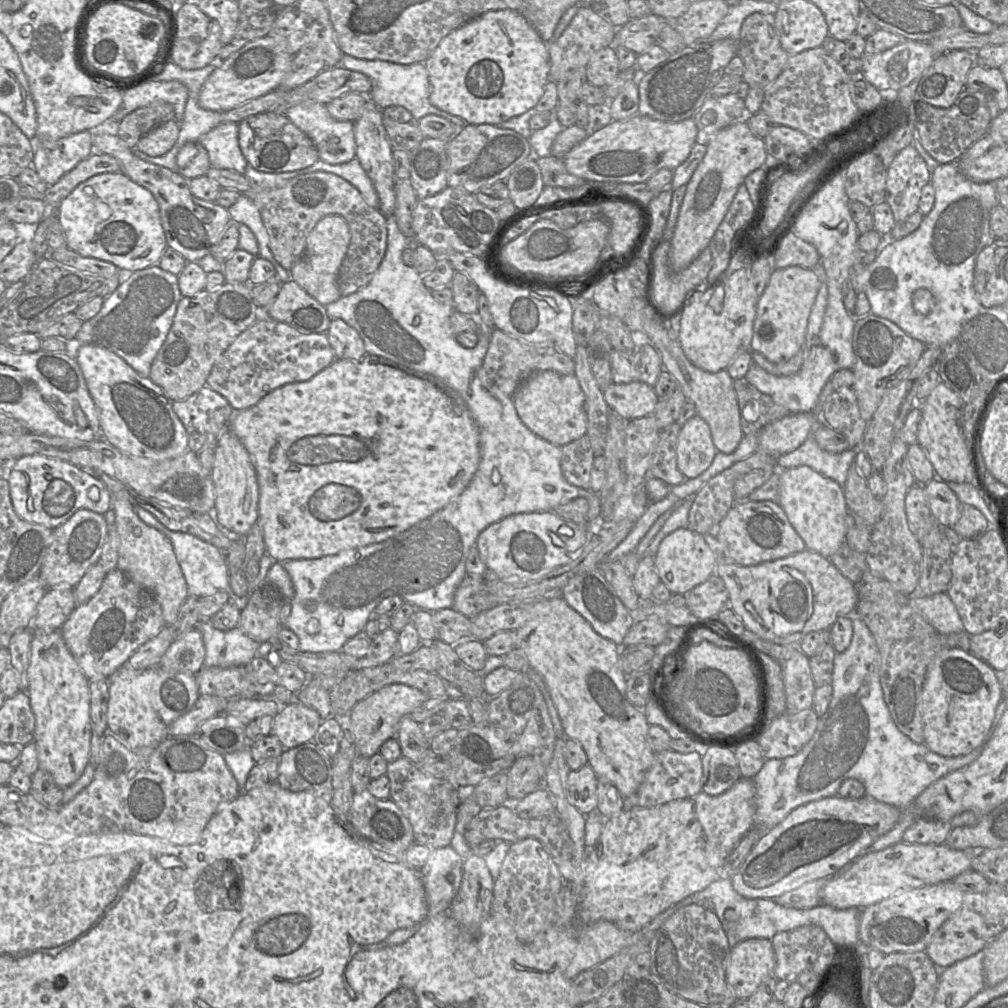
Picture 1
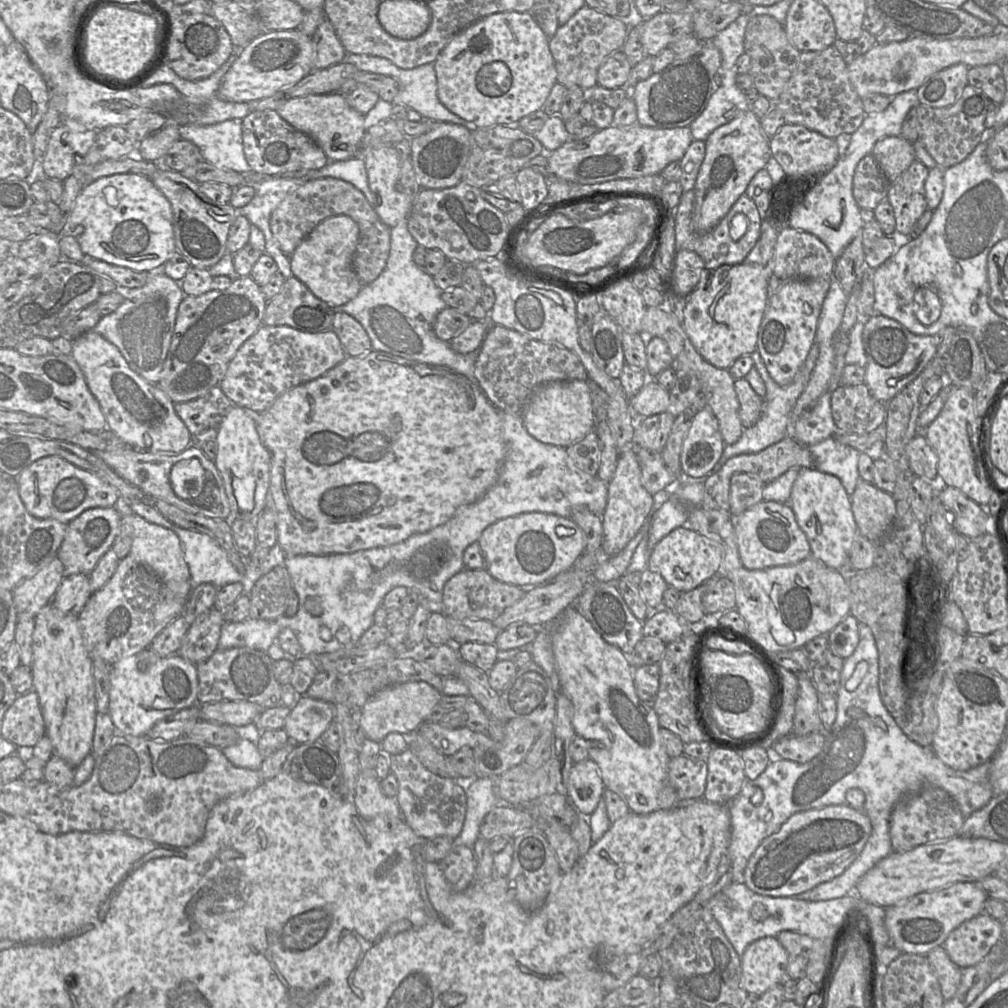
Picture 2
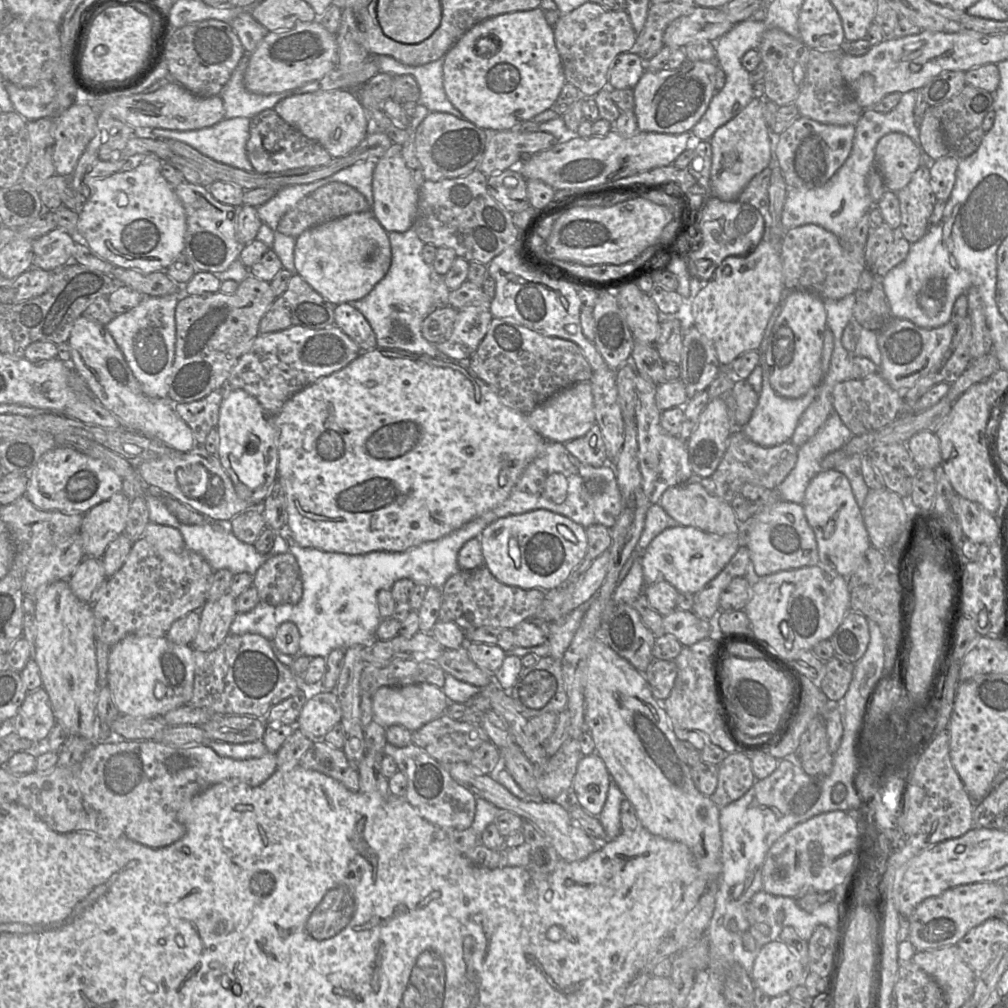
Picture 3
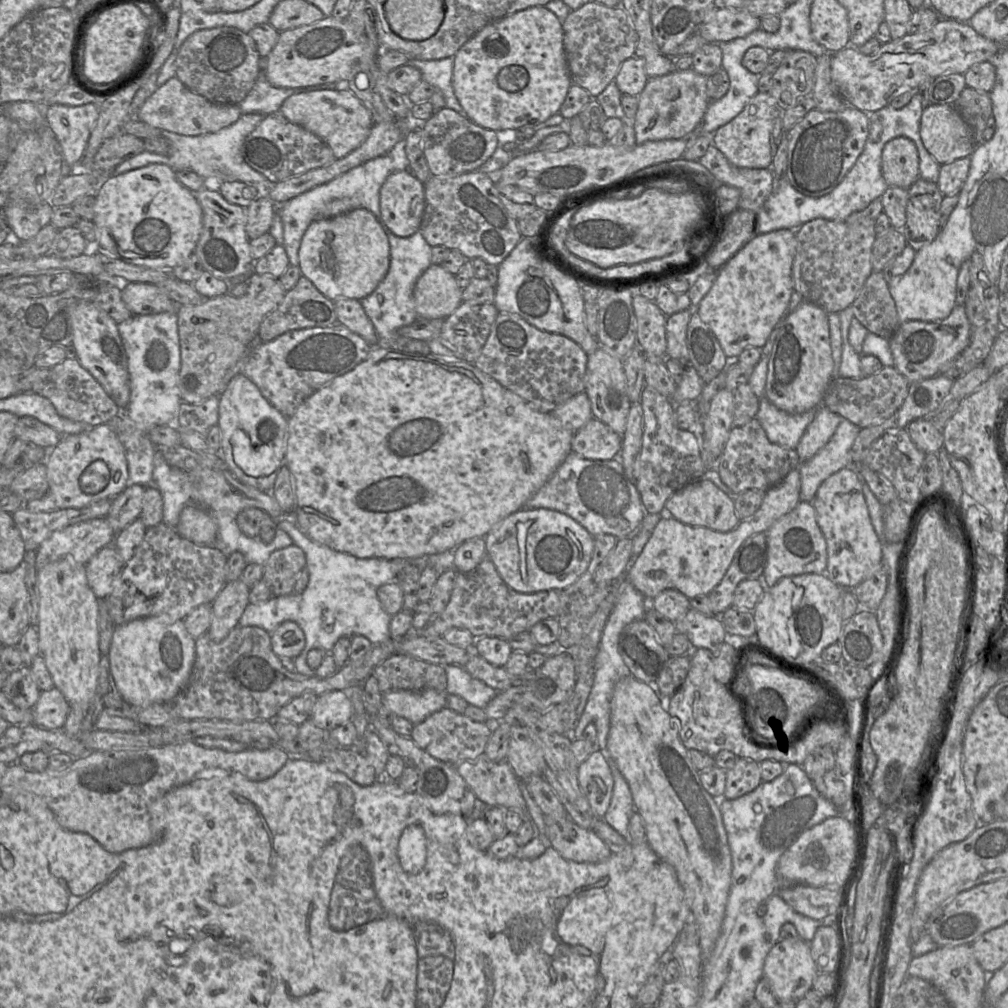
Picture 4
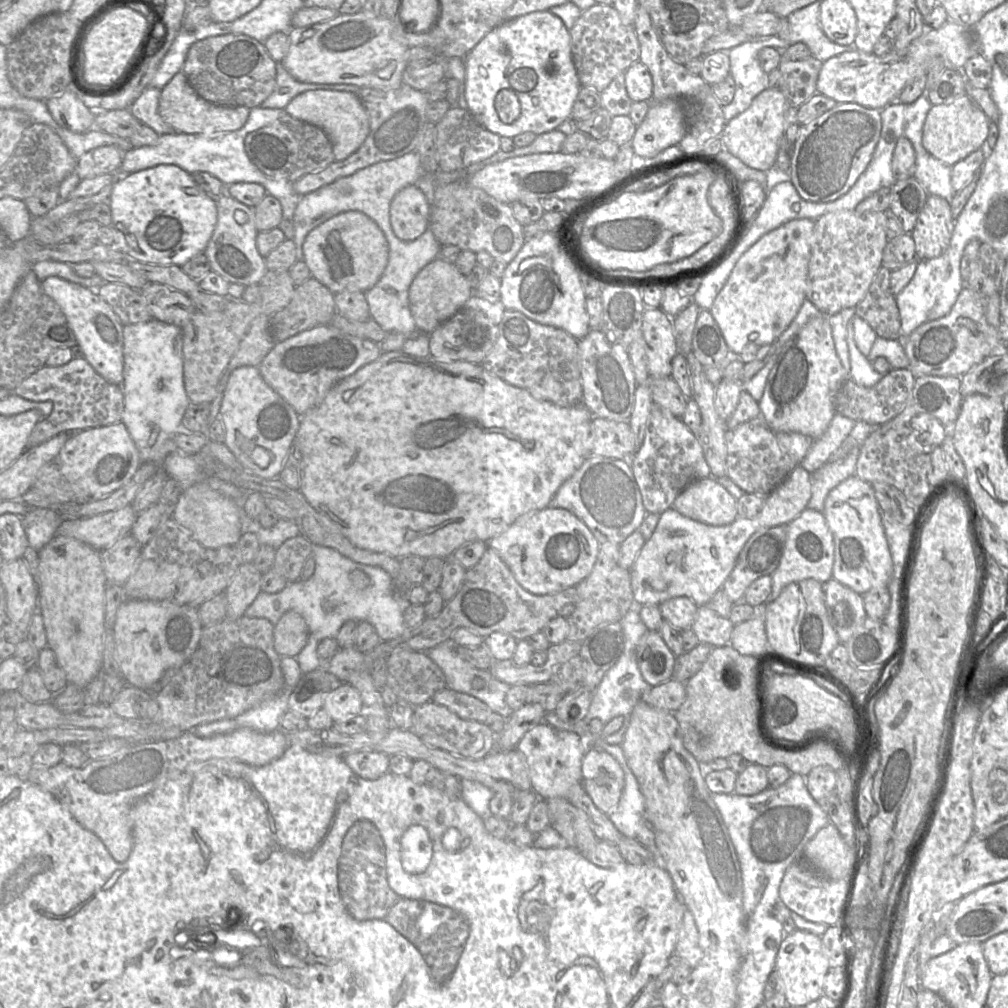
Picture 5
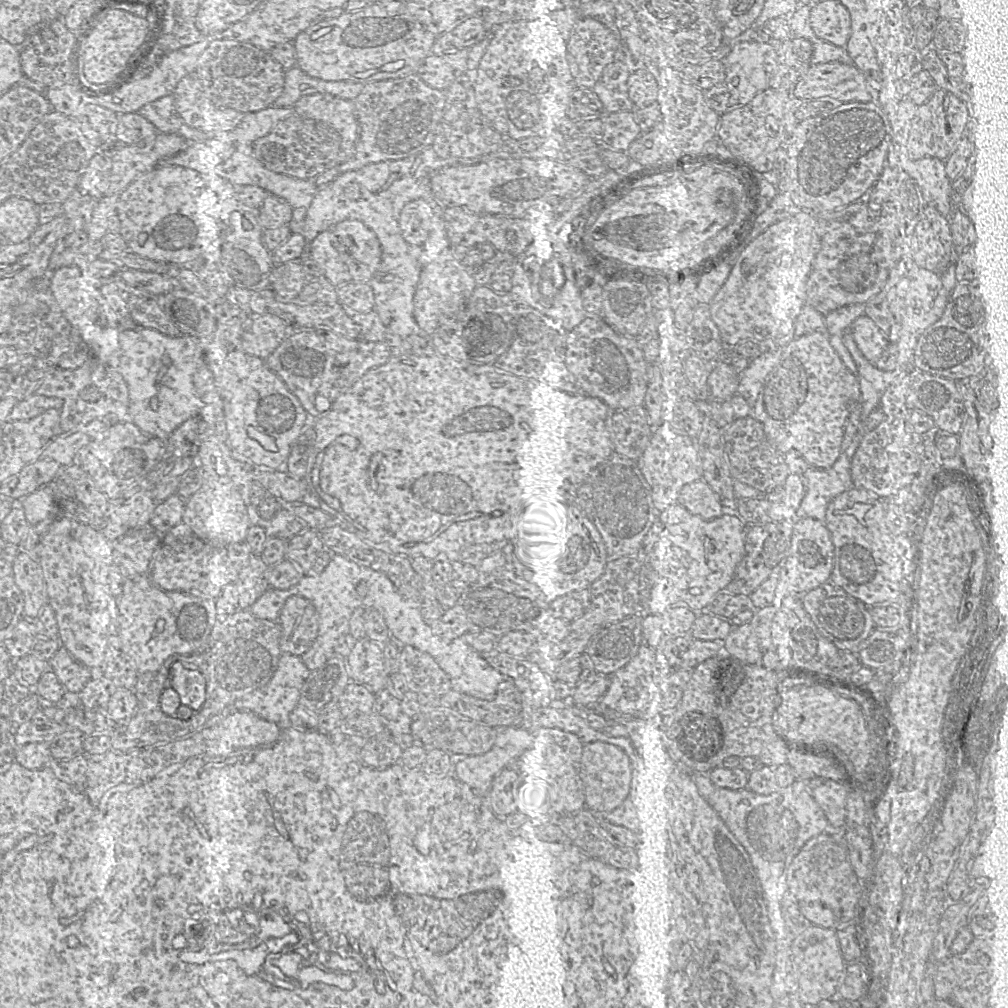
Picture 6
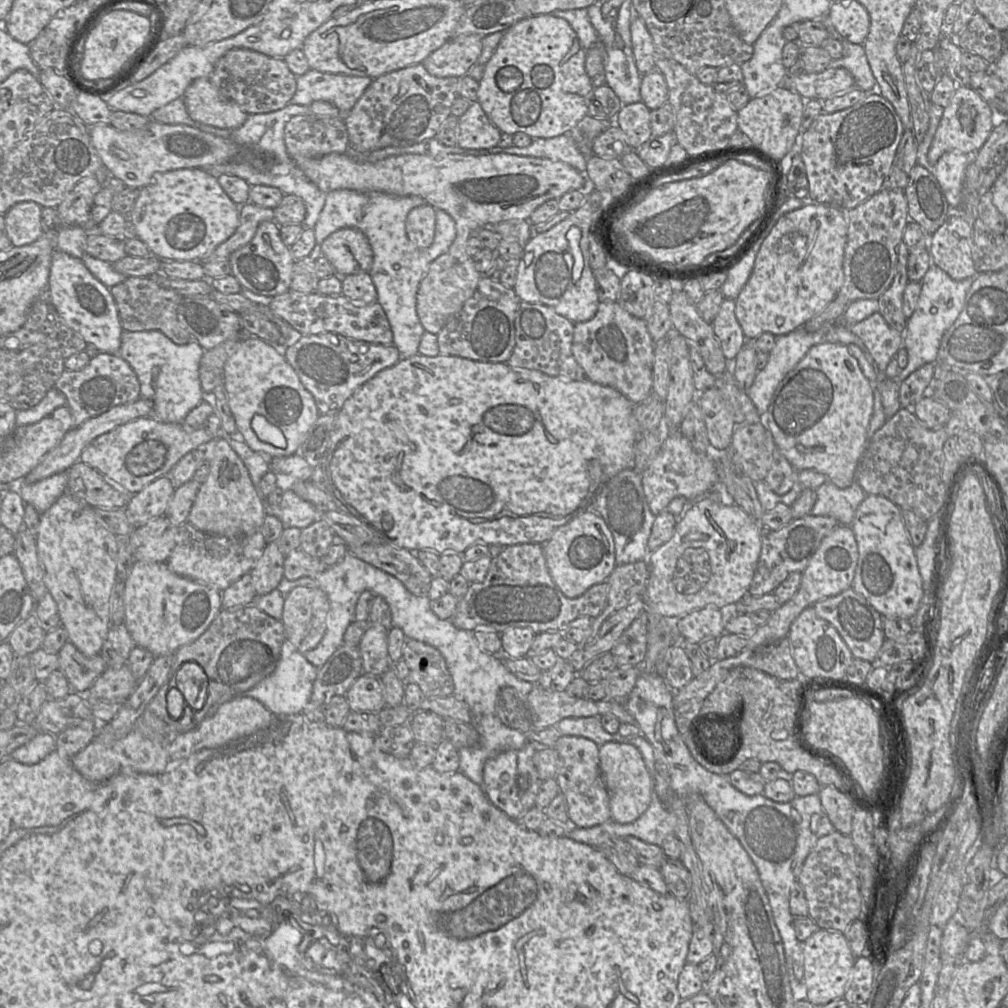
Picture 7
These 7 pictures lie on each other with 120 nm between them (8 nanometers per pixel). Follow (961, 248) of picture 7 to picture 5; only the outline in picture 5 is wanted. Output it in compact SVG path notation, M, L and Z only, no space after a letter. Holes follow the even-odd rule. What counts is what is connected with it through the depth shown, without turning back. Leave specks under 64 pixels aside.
M929 195L910 233L919 260L941 256L949 247L955 219L949 202L935 195Z

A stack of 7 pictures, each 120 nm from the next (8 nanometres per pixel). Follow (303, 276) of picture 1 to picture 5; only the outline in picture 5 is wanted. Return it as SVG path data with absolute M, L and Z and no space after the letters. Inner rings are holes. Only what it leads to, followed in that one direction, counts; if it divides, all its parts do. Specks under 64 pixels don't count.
M350 210L311 230L303 242L302 252L312 278L336 294L345 290L366 292L371 289L387 266L389 247L385 235L371 218Z

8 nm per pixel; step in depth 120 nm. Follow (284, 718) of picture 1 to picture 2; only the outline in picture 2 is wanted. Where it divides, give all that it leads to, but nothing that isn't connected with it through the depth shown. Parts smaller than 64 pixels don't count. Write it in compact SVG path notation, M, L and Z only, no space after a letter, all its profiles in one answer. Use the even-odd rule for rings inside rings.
M303 695L294 700L283 729L299 745L318 740L334 720L334 704Z

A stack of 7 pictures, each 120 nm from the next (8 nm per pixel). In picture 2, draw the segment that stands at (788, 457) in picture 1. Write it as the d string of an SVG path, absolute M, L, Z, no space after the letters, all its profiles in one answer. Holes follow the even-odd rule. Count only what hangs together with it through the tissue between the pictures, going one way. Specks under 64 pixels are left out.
M834 437L810 445L808 449L815 457L816 469L839 478L851 496L860 478L858 460L861 452L838 442Z

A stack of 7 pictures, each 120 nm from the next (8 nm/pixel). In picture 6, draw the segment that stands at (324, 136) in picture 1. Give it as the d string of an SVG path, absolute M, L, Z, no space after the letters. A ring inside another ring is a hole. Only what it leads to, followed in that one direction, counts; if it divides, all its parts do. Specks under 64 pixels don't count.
M315 93L301 97L294 104L295 114L334 128L341 137L339 163L355 152L359 126L353 101L330 94Z

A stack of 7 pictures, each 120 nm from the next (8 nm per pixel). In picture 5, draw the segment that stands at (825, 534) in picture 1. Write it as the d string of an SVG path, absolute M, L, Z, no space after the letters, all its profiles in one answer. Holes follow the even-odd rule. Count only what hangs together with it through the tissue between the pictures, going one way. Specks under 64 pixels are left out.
M856 475L848 477L828 493L822 514L834 540L832 578L861 595L872 588L887 586L892 578L893 562L871 484Z

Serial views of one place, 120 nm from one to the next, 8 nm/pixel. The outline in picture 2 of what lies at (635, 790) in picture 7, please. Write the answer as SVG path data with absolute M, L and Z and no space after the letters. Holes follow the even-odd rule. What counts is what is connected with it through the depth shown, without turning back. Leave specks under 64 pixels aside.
M590 758L574 763L568 778L568 797L576 811L591 815L605 790L597 764Z

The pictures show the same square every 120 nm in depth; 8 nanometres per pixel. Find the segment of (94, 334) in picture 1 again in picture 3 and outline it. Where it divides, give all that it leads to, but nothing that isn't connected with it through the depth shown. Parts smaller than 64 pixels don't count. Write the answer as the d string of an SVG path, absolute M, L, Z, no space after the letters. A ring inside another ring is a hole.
M179 294L145 296L138 306L116 315L106 324L107 330L139 382L141 390L152 398L168 397L176 340L175 309L181 296Z

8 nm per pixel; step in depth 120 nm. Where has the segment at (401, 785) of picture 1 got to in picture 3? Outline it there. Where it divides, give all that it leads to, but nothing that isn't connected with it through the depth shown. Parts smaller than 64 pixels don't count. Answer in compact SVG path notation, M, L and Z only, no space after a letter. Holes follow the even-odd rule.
M386 743L383 754L392 757L398 770L405 774L408 783L405 799L419 811L424 819L442 828L464 830L471 827L477 797L458 784L446 770L444 764L413 743L404 747Z

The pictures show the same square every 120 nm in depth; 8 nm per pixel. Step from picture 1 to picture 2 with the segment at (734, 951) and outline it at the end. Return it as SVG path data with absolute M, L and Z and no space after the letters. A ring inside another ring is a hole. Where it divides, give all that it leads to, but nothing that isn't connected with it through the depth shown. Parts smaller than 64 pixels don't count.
M775 937L750 943L740 957L741 985L748 993L762 995L787 978L788 954Z

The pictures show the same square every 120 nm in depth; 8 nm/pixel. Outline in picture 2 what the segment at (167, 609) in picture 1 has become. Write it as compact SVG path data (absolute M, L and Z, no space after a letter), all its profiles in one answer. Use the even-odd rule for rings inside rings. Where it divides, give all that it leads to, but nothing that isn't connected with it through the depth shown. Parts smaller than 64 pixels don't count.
M135 513L131 515L133 540L129 555L150 568L174 596L185 603L192 589L192 582L179 537L168 528L150 523Z

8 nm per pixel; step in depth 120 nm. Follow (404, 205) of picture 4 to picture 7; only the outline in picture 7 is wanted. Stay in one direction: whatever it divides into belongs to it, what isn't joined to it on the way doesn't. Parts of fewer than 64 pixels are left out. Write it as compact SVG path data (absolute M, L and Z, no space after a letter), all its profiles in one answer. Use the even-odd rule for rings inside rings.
M429 204L413 208L407 215L405 228L409 240L418 248L428 248L435 235L436 209Z

